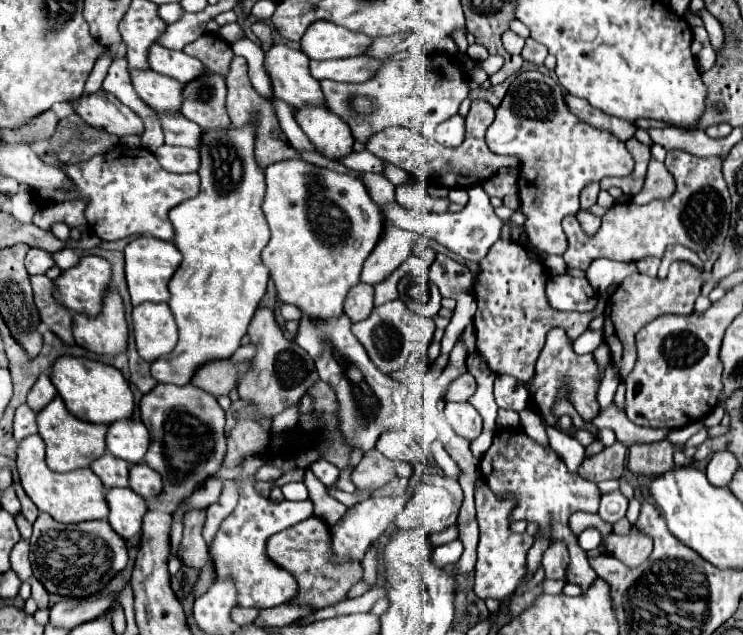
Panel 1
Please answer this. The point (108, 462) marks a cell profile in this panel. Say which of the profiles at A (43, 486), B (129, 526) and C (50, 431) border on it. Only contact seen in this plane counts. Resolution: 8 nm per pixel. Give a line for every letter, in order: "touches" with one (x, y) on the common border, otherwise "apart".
A: touches (98, 477)
B: touches (117, 486)
C: touches (98, 458)

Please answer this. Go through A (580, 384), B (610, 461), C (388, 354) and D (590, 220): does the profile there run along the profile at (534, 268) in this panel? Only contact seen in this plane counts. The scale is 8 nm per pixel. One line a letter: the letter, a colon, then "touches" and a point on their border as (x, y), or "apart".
A: touches (544, 344)
B: apart
C: apart
D: apart

